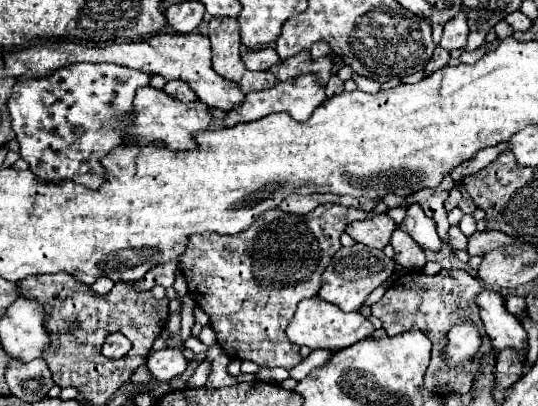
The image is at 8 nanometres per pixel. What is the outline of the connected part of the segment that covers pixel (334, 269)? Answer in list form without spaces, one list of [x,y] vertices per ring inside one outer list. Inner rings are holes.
[[[364,244],[340,248],[334,254],[332,264],[322,274],[322,286],[318,290],[318,298],[336,304],[344,312],[356,312],[362,306],[362,302],[368,298],[368,294],[374,288],[378,288],[382,282],[386,282],[392,276],[392,272],[394,272],[394,262],[382,250],[368,248]]]

